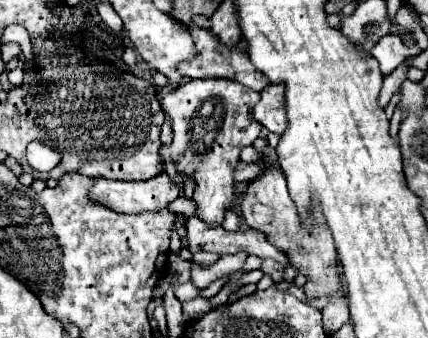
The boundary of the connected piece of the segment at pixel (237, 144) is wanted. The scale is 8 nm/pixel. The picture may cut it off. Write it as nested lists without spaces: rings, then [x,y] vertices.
[[[226,78],[188,80],[162,98],[162,110],[172,118],[174,140],[170,146],[162,146],[160,156],[164,160],[172,156],[180,176],[186,172],[198,180],[194,190],[198,218],[210,226],[222,224],[224,210],[234,200],[234,168],[240,160],[240,150],[260,136],[262,126],[252,118],[252,108],[258,100],[258,92]]]

